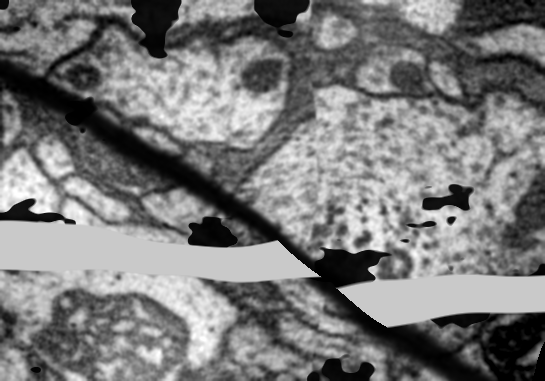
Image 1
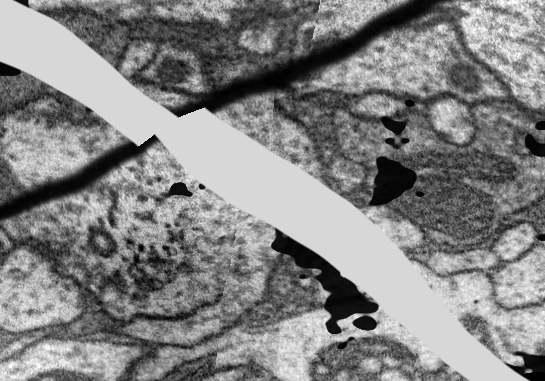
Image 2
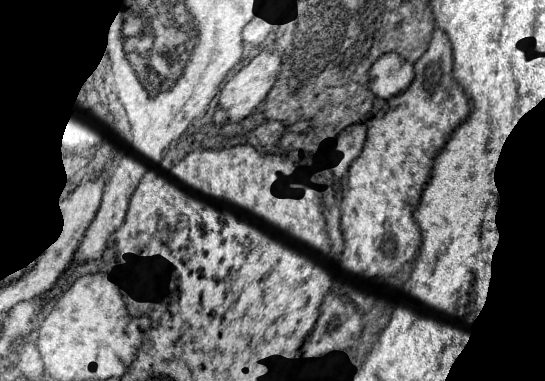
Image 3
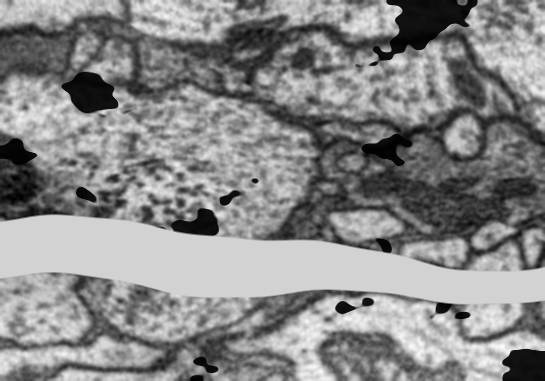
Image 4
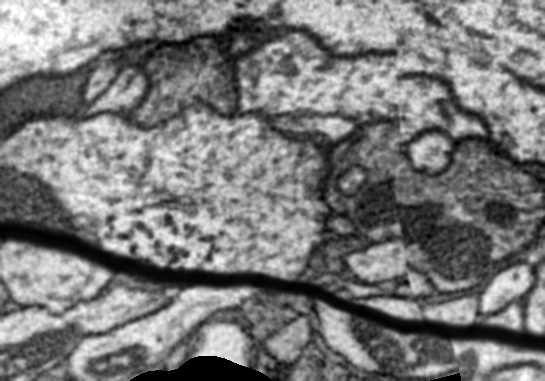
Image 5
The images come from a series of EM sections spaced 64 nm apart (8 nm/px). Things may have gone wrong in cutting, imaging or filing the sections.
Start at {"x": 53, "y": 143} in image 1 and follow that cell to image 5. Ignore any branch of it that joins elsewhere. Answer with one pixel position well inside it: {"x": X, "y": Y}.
{"x": 515, "y": 282}

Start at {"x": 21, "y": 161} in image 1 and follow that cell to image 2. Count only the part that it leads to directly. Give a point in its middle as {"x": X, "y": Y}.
{"x": 528, "y": 281}

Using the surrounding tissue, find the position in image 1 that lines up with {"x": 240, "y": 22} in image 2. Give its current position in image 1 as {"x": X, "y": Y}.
{"x": 353, "y": 18}

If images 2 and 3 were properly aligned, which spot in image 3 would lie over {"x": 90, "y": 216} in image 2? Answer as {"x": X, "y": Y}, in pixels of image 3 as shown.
{"x": 183, "y": 316}

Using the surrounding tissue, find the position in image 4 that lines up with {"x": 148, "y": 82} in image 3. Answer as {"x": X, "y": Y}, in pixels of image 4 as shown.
{"x": 328, "y": 356}

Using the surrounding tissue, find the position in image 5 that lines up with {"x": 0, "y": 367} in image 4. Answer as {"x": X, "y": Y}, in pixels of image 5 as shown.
{"x": 14, "y": 339}

